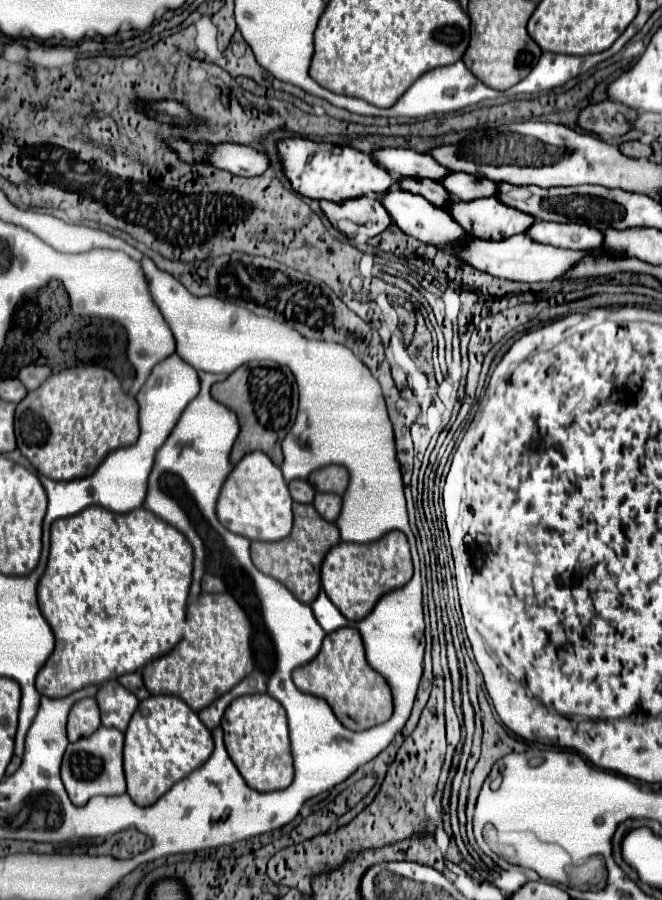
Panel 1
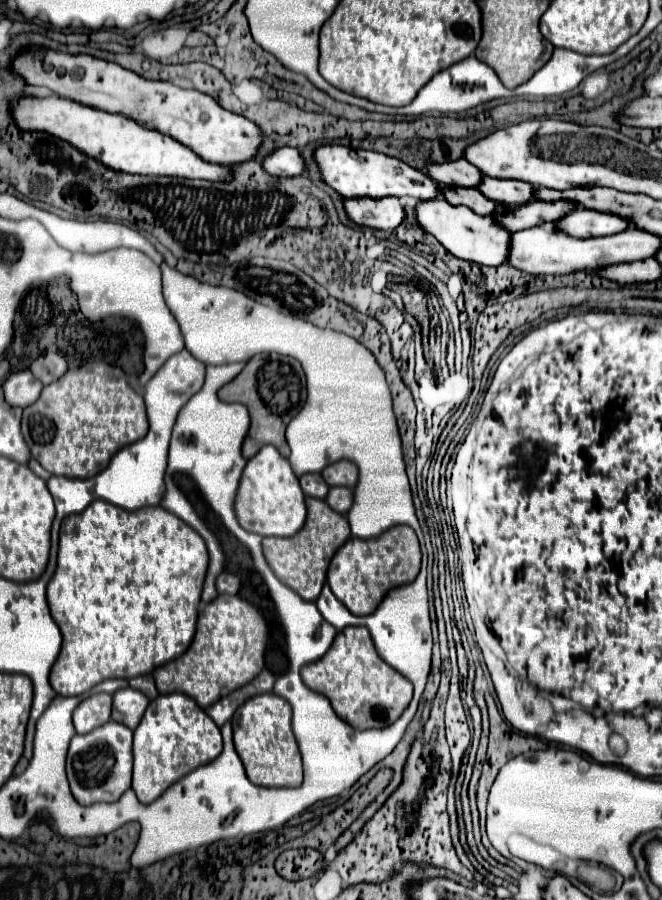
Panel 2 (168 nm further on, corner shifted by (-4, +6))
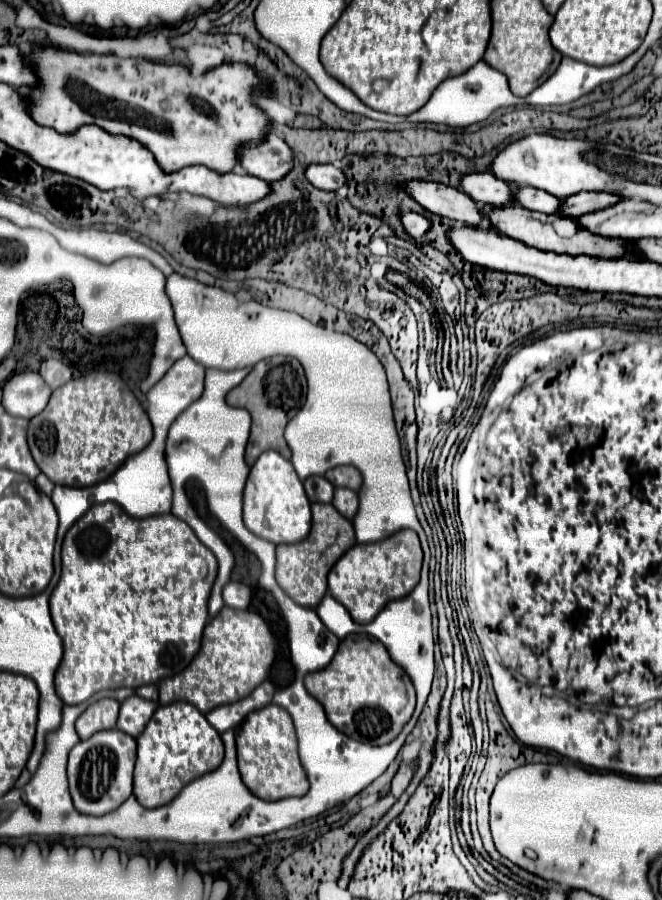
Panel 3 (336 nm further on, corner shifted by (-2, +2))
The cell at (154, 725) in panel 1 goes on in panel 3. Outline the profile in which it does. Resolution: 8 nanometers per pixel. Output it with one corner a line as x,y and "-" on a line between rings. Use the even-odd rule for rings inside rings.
187,702
159,706
143,734
137,738
137,764
133,794
145,808
171,802
191,780
213,772
223,762
223,742
207,718

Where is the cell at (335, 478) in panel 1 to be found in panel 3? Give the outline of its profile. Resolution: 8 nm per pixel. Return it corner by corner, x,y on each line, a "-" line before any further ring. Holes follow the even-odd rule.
337,466
337,468
331,468
327,474
325,474
327,480
331,480
331,484
335,484
337,488
343,486
343,488
351,488
351,490
359,490
361,488
361,472
355,468
355,466

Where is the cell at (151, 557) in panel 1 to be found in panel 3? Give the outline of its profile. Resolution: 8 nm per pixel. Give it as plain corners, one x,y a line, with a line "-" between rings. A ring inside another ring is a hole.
95,504
69,528
61,558
61,580
51,594
51,618
65,648
55,674
55,688
65,704
81,704
99,690
155,684
191,664
209,620
207,602
217,576
217,558
183,520
173,514
139,520
127,516
119,504

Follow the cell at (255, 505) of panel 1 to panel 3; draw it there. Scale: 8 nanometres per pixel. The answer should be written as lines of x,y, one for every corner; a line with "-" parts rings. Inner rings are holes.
275,450
263,452
251,468
243,496
243,522
253,534
273,544
301,542
311,530
311,502
307,500
303,482
293,464

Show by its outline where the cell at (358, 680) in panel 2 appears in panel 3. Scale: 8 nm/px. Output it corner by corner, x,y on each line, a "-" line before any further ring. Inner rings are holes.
369,636
343,640
327,668
305,676
305,688
321,702
327,720
339,732
373,746
395,740
415,710
415,688
411,678
399,664
395,666
385,646

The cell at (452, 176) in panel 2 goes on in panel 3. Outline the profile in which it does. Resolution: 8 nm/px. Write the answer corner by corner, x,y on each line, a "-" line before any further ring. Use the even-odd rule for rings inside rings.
467,174
461,180
465,194
469,194
477,204
491,208
505,208
515,204
513,190
493,174

